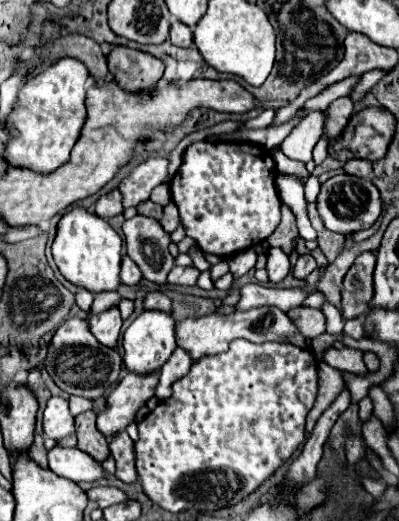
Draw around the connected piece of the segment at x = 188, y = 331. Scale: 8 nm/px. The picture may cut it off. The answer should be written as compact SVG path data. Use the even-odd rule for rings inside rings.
M268 306L252 308L246 312L238 310L228 316L226 314L208 314L208 316L200 316L200 318L184 318L182 322L176 324L178 346L190 354L192 362L200 360L200 356L214 356L214 354L226 352L230 342L236 338L244 338L244 340L250 340L256 344L288 340L290 344L296 344L300 348L310 348L310 340L298 332L296 324L292 324L292 320L288 320L288 316L282 310L268 308Z

